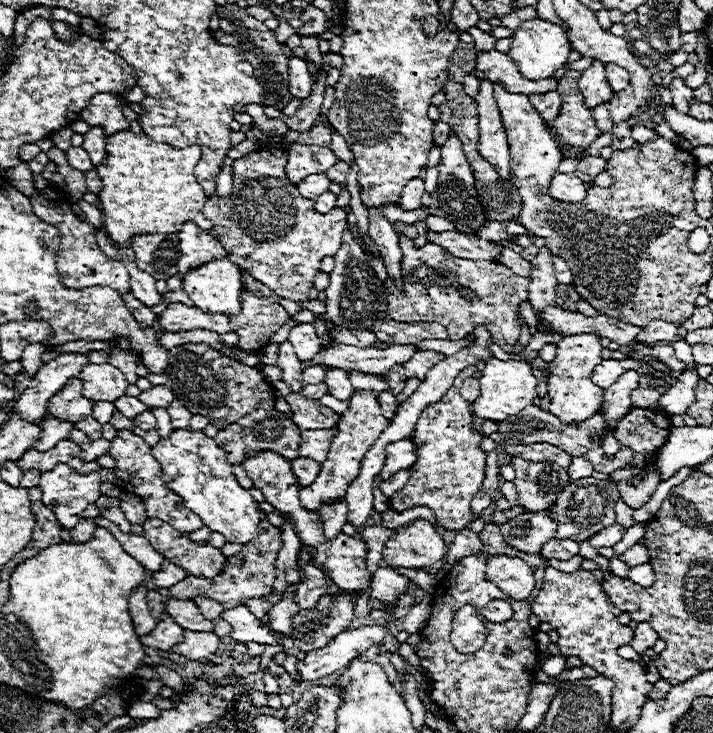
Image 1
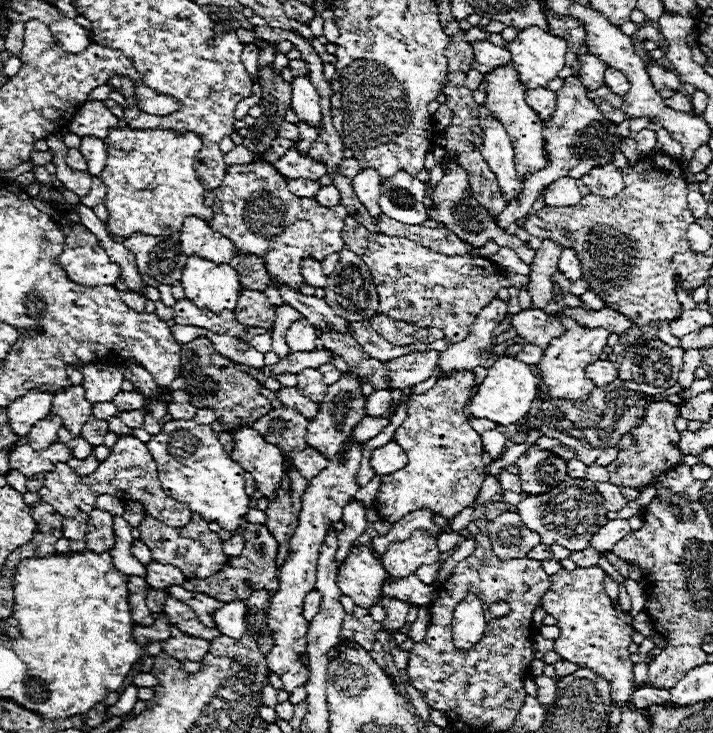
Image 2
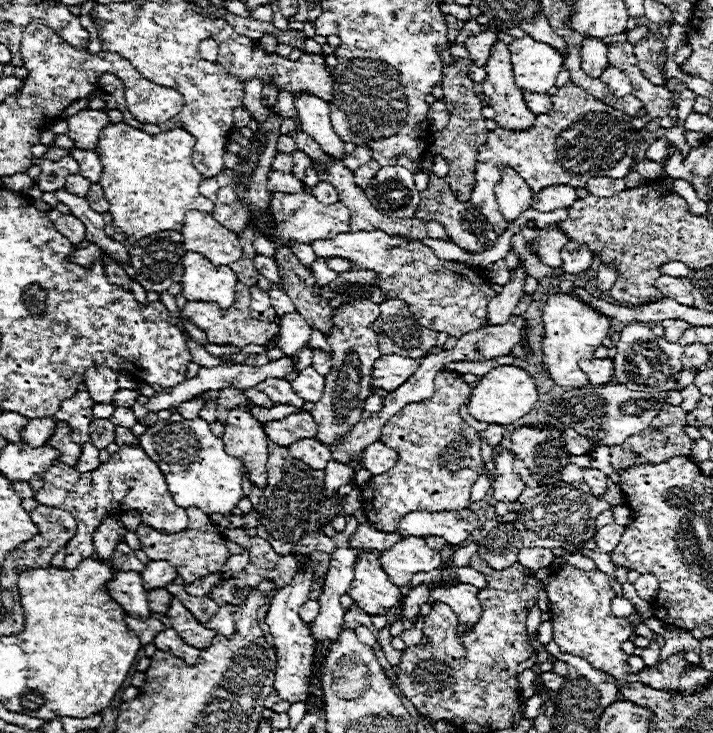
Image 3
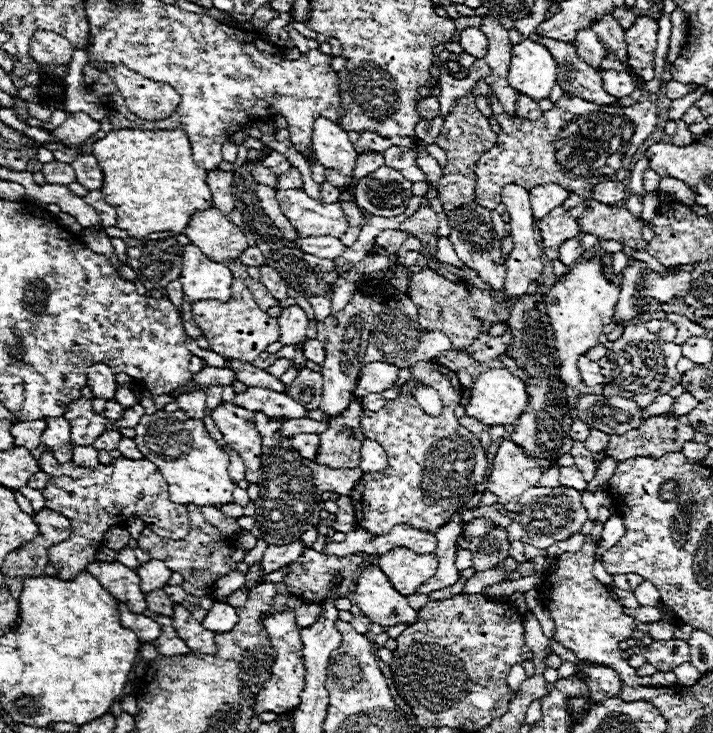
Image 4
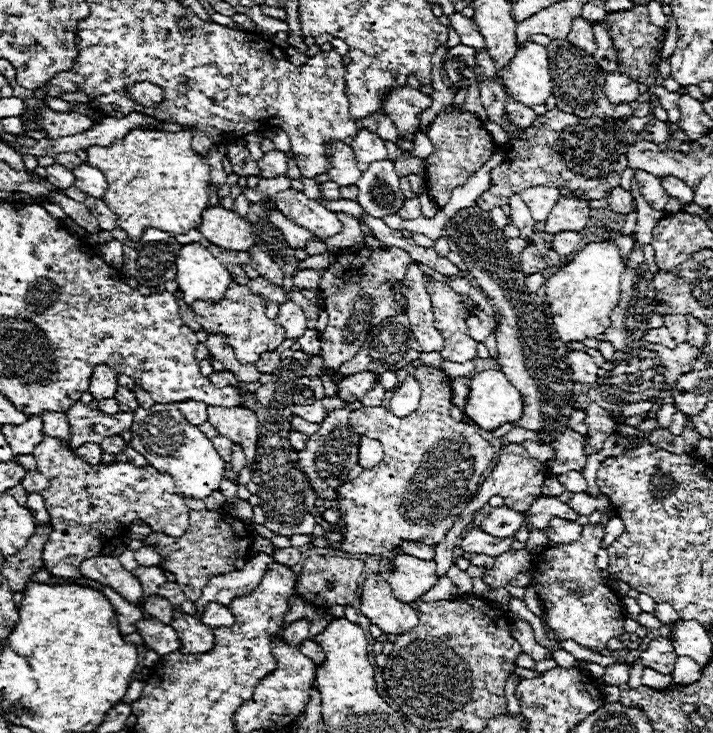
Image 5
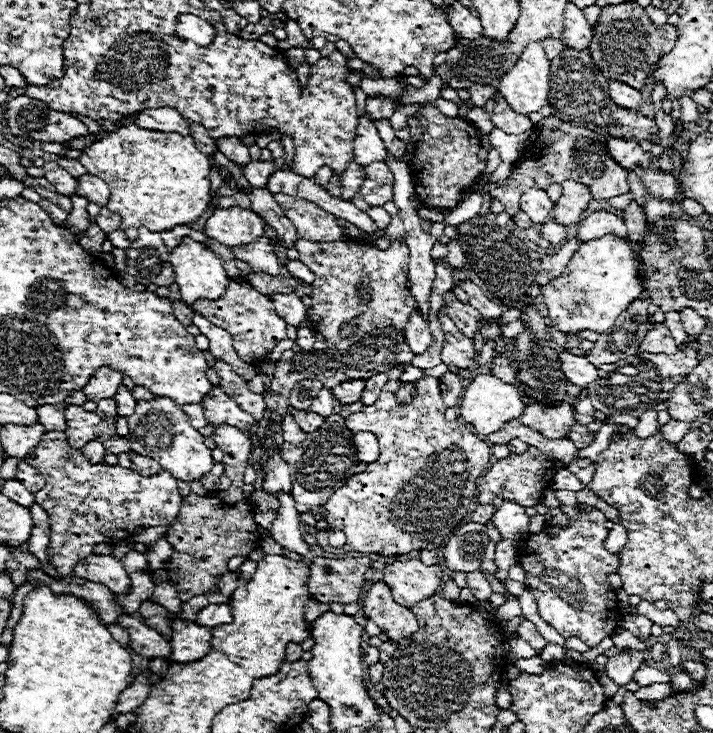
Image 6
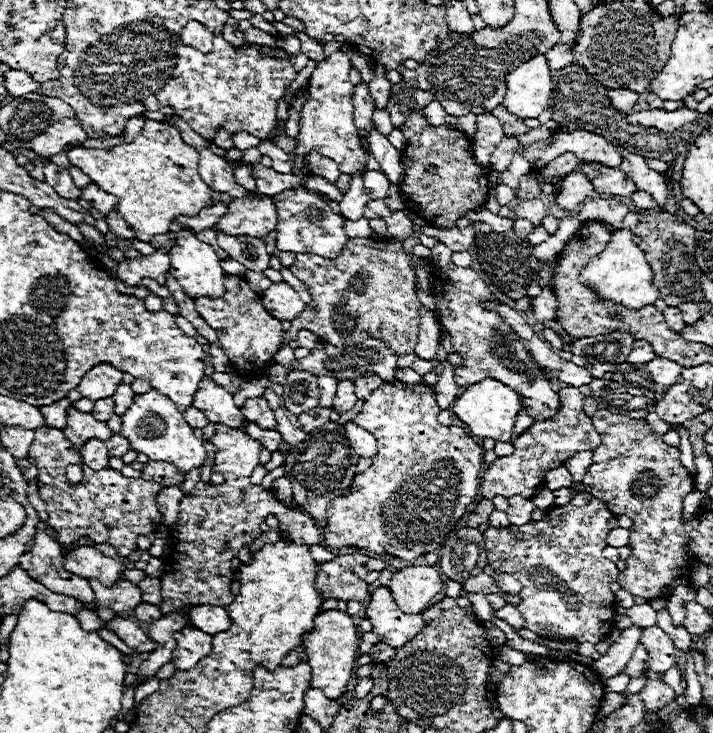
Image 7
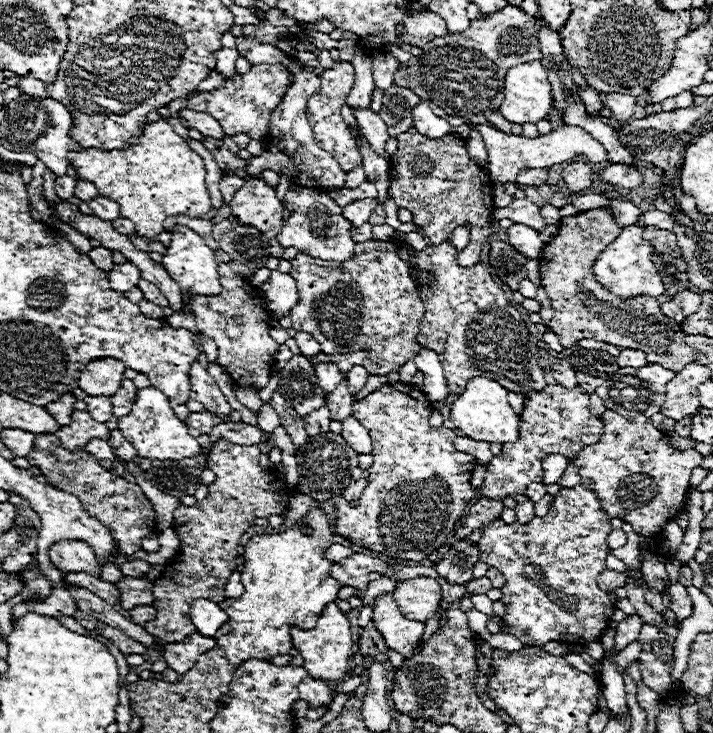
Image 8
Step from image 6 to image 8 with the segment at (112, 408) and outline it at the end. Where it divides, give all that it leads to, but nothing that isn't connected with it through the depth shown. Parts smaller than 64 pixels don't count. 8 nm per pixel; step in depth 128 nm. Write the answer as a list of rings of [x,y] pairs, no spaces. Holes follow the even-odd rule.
[[[86,396],[84,402],[88,404],[88,412],[96,422],[108,422],[112,418],[112,402],[108,396],[100,396],[100,398],[92,398]]]

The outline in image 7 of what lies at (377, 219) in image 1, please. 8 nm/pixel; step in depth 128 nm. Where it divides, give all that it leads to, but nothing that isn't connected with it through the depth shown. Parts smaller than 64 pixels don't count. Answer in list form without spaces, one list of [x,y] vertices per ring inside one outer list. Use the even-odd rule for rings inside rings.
[[[358,84],[354,88],[354,124],[358,128],[358,136],[360,138],[368,138],[370,130],[374,128],[372,124],[372,112],[374,112],[374,102],[368,94],[368,86],[366,84]]]

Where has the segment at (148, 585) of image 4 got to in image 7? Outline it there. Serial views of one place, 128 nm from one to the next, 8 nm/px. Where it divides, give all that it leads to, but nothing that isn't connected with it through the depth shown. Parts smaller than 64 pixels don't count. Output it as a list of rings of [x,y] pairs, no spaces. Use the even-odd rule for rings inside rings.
[[[88,580],[88,582],[98,598],[99,606],[96,614],[103,622],[107,623],[120,612],[134,610],[134,606],[138,606],[138,602],[142,602],[142,590],[128,580],[120,580],[112,588],[102,586],[98,580]]]

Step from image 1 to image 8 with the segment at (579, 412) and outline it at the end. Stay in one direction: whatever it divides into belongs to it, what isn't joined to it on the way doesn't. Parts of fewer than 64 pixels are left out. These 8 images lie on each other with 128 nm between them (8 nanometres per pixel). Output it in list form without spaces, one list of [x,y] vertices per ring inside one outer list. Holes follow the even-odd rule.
[[[626,226],[618,234],[618,238],[602,250],[598,260],[594,262],[594,278],[608,288],[618,298],[634,298],[634,296],[652,296],[658,298],[664,294],[664,284],[658,274],[658,268],[652,262],[652,246],[642,238],[640,226]]]

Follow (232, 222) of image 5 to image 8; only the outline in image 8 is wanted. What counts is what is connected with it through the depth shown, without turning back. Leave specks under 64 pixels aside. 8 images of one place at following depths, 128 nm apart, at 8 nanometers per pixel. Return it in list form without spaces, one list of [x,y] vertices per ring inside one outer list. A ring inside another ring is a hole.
[[[248,180],[230,202],[230,220],[260,230],[266,238],[276,238],[282,228],[282,204],[276,190],[264,180]]]

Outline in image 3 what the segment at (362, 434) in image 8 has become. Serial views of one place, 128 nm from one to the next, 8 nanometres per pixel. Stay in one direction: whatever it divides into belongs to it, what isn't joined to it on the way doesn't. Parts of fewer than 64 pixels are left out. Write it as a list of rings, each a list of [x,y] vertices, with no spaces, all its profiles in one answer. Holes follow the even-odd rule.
[[[374,442],[374,444],[366,446],[362,462],[364,462],[364,468],[372,476],[378,476],[378,474],[384,474],[384,472],[388,472],[390,468],[396,466],[398,452],[388,448],[388,446],[384,446],[382,442]]]

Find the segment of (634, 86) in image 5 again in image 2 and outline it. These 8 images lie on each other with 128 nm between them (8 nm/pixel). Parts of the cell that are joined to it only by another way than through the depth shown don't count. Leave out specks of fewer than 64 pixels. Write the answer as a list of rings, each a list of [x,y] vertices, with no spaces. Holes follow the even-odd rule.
[[[606,68],[606,72],[604,72],[604,82],[606,82],[606,86],[608,86],[610,90],[614,90],[614,94],[618,94],[618,96],[622,96],[622,94],[626,94],[626,90],[630,90],[628,78],[626,78],[622,72],[614,70],[614,68]]]

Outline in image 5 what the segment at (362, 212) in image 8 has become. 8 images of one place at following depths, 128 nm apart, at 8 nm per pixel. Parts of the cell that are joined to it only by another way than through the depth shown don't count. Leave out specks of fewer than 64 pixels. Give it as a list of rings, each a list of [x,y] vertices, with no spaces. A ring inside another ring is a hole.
[[[340,140],[326,142],[326,146],[328,146],[328,160],[330,160],[330,168],[326,170],[328,178],[338,186],[354,184],[362,176],[362,172],[356,168],[356,156],[352,146]]]

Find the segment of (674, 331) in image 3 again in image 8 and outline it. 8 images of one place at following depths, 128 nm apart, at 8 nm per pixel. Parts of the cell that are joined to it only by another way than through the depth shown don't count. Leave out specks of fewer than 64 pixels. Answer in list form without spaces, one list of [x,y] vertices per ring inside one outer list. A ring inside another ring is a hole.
[[[626,348],[626,350],[622,350],[622,354],[618,356],[618,366],[620,366],[620,368],[624,368],[624,366],[632,366],[632,368],[646,366],[646,354],[640,352],[640,350]]]

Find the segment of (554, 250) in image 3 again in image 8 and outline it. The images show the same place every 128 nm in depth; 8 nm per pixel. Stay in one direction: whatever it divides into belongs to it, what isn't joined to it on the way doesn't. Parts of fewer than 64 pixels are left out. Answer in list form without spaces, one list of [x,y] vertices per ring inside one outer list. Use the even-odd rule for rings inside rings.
[[[572,162],[564,168],[562,178],[566,182],[566,188],[570,194],[580,194],[592,186],[594,172],[586,162]]]

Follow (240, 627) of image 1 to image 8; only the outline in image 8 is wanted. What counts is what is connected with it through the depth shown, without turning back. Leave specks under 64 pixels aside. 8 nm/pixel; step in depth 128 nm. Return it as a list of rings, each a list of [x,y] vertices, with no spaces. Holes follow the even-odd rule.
[[[194,600],[190,606],[190,618],[202,636],[214,636],[222,624],[228,622],[224,610],[210,600]]]

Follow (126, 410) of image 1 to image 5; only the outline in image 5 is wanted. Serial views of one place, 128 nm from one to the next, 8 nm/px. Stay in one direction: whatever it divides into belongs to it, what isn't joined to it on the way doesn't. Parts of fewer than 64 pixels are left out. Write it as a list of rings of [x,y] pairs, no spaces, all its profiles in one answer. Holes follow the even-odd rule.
[[[118,386],[114,398],[118,398],[118,404],[122,406],[122,410],[136,410],[138,408],[138,402],[136,402],[134,392],[128,390],[128,388],[124,388],[124,386]]]

